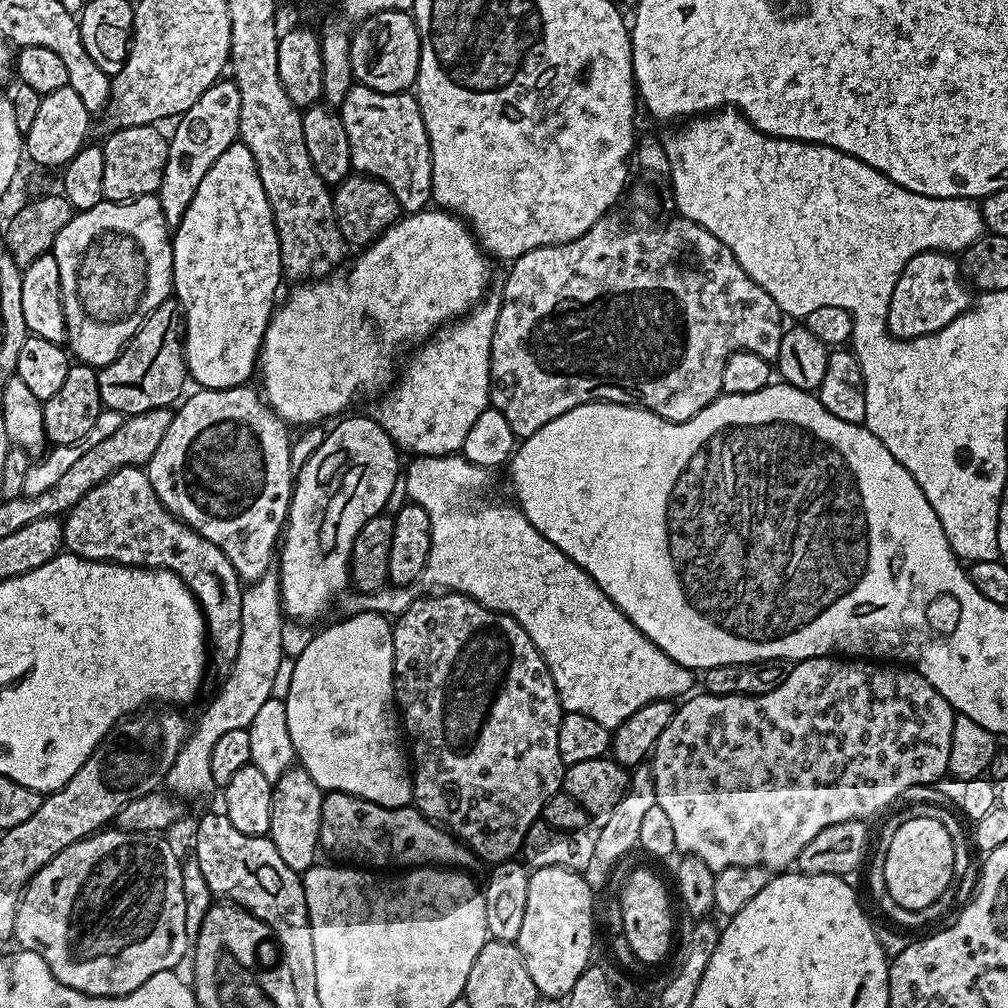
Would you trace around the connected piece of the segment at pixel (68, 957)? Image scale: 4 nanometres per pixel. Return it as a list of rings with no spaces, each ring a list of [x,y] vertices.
[[[101,830],[66,846],[66,850],[62,850],[49,864],[42,866],[42,870],[35,872],[32,879],[28,881],[28,886],[25,888],[23,896],[20,897],[20,904],[16,907],[14,930],[12,931],[15,943],[23,951],[37,952],[46,962],[46,966],[50,966],[50,970],[54,974],[54,978],[58,978],[58,982],[91,996],[125,996],[138,990],[138,986],[142,986],[142,982],[154,978],[154,974],[173,971],[178,960],[189,955],[190,943],[186,936],[186,899],[183,897],[182,860],[181,857],[176,857],[175,850],[163,838],[163,835],[150,832],[128,833]]]

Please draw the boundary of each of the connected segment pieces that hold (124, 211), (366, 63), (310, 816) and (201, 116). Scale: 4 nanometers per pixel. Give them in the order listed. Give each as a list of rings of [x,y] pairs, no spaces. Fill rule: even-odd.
[[[156,194],[139,196],[136,200],[125,200],[123,202],[103,199],[98,206],[94,206],[90,210],[76,212],[72,220],[67,222],[62,230],[58,231],[58,236],[53,242],[50,255],[58,262],[58,278],[60,279],[60,289],[62,290],[62,310],[66,318],[66,330],[68,331],[66,337],[67,347],[70,349],[71,355],[79,363],[90,364],[97,370],[104,368],[110,362],[114,362],[119,358],[124,347],[132,341],[133,334],[146,322],[146,318],[150,314],[154,314],[154,310],[158,310],[158,306],[162,306],[162,302],[173,295],[172,236],[167,222],[164,221],[159,195]]]
[[[411,11],[376,12],[359,21],[357,28],[350,36],[353,77],[374,91],[407,93],[415,85],[420,69],[420,31]]]
[[[291,766],[281,774],[272,786],[272,809],[270,810],[269,840],[274,842],[278,856],[288,869],[304,873],[317,861],[322,822],[322,802],[325,793],[313,782],[310,774],[299,766]]]
[[[221,78],[210,85],[206,94],[190,106],[184,115],[175,121],[176,129],[170,132],[166,170],[184,172],[185,174],[203,174],[222,158],[222,154],[237,143],[240,135],[240,95],[238,86],[228,78]]]

